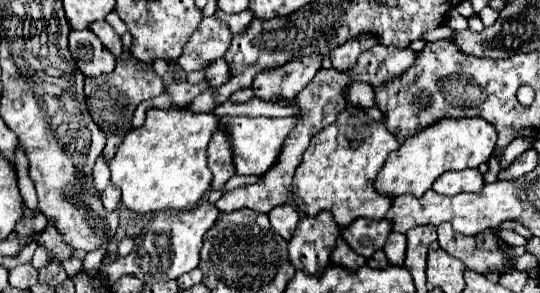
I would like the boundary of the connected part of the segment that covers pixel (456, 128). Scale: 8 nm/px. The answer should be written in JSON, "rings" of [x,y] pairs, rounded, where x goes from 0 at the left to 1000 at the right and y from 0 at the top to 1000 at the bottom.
{"rings":[[[822,406],[822,413],[811,413],[807,427],[796,427],[793,440],[763,461],[756,481],[748,481],[741,495],[741,509],[733,509],[719,536],[707,584],[696,597],[693,645],[704,666],[715,666],[715,672],[737,672],[737,666],[748,666],[748,659],[767,666],[767,672],[781,672],[819,590],[856,584],[856,577],[885,570],[885,563],[900,556],[907,543],[911,515],[915,515],[915,495],[919,495],[919,440],[896,406]]]}

